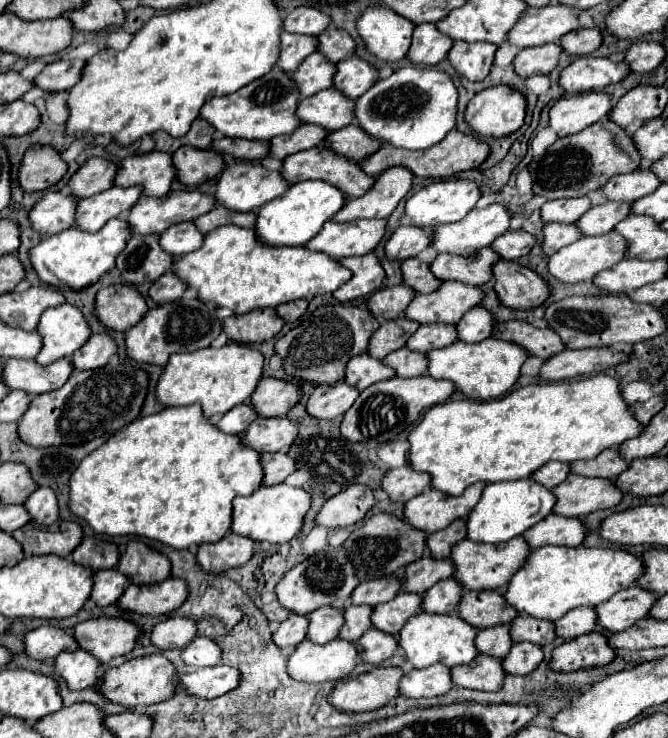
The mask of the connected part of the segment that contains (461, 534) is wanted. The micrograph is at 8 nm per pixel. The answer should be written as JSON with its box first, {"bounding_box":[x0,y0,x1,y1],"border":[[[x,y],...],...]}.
{"bounding_box":[427,520,465,560],"border":[[[455,520],[447,528],[443,528],[443,530],[435,532],[435,534],[429,534],[427,536],[429,554],[435,556],[437,560],[449,558],[451,546],[457,544],[459,540],[463,540],[463,538],[465,538],[465,520]]]}

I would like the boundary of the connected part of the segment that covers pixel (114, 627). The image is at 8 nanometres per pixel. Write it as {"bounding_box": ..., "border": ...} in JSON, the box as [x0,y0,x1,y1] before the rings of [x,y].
{"bounding_box":[73,618,139,666],"border":[[[95,618],[73,628],[79,648],[91,652],[103,666],[131,652],[139,634],[139,628],[125,618]]]}

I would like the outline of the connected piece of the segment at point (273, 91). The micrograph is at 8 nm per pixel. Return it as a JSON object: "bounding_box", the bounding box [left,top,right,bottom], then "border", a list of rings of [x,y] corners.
{"bounding_box":[201,66,301,140],"border":[[[277,66],[271,68],[259,80],[243,86],[239,92],[223,98],[209,100],[203,104],[201,118],[207,120],[217,132],[229,138],[245,138],[245,140],[271,140],[279,134],[293,132],[301,122],[295,116],[295,108],[299,102],[299,94],[289,74],[281,72]]]}

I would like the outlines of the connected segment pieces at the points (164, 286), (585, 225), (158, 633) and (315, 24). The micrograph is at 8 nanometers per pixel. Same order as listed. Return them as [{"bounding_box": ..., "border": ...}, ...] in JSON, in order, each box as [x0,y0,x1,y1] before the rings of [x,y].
[{"bounding_box":[149,272,185,304],"border":[[[171,272],[163,274],[159,280],[155,280],[149,288],[149,298],[155,300],[155,304],[167,304],[167,302],[175,302],[183,296],[185,292],[185,284]]]},{"bounding_box":[575,202,631,236],"border":[[[607,202],[601,206],[593,206],[575,222],[575,226],[583,236],[607,234],[609,230],[615,228],[615,224],[629,216],[629,208],[631,204],[625,202]]]},{"bounding_box":[151,618,197,650],"border":[[[167,618],[151,632],[151,646],[159,650],[185,648],[197,636],[197,624],[189,618]]]},{"bounding_box":[283,6,329,36],"border":[[[299,6],[291,10],[285,20],[283,20],[283,30],[285,32],[295,32],[295,34],[307,34],[307,36],[317,36],[323,32],[329,24],[329,16],[323,12],[309,8],[309,6]]]}]

